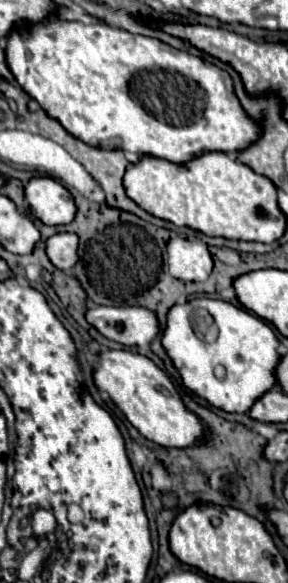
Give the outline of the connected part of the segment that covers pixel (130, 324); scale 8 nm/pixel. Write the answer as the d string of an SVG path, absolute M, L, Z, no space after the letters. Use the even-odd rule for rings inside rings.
M136 305L92 307L86 319L104 337L124 347L148 347L160 335L160 323L154 311Z

